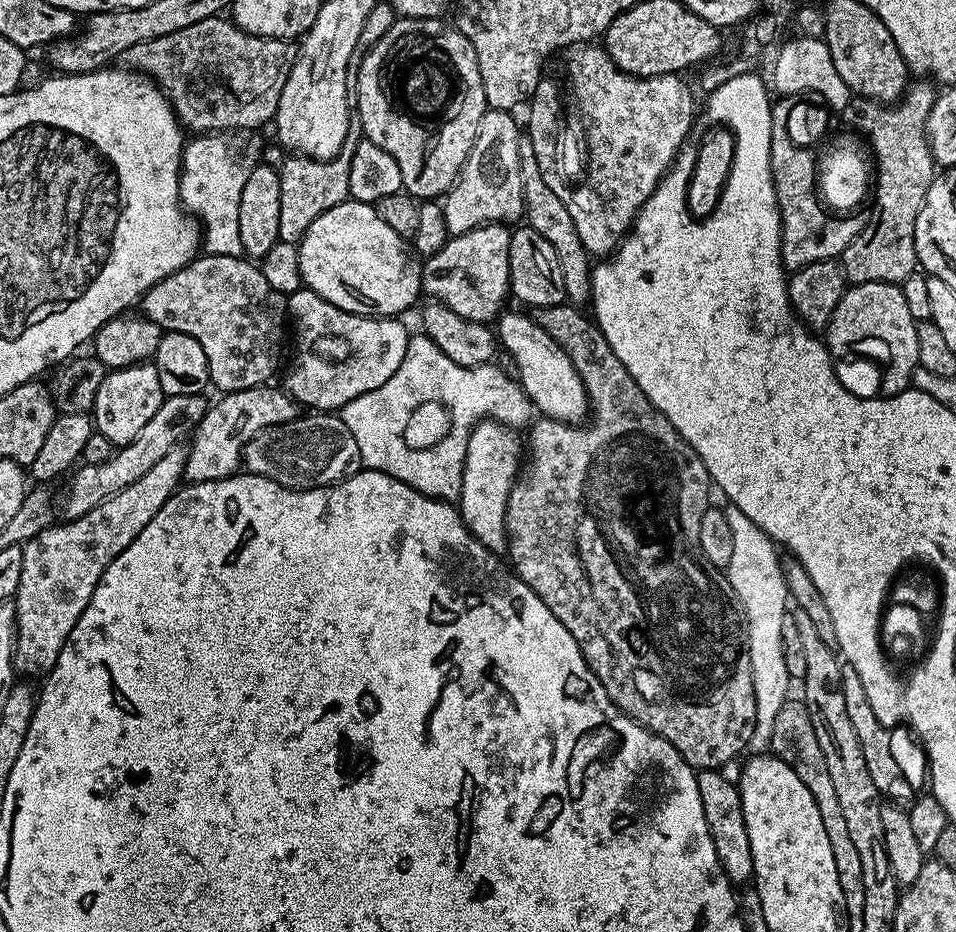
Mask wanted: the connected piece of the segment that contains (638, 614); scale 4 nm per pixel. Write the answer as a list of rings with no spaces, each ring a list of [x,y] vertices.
[[[568,302],[538,308],[534,312],[536,324],[542,326],[542,330],[546,330],[546,334],[550,334],[550,338],[554,338],[554,342],[562,346],[566,358],[574,362],[590,401],[590,415],[586,422],[579,426],[563,424],[560,420],[540,418],[537,419],[536,425],[533,423],[527,429],[529,432],[528,440],[526,436],[526,456],[532,461],[529,464],[527,461],[521,467],[516,484],[510,490],[504,523],[506,553],[508,552],[509,556],[507,559],[510,561],[512,571],[520,580],[526,582],[526,586],[530,586],[530,590],[534,590],[534,594],[538,594],[542,602],[546,602],[550,614],[554,614],[554,618],[558,618],[558,622],[562,622],[562,626],[570,630],[570,634],[578,642],[584,661],[588,663],[598,682],[602,682],[606,694],[620,707],[621,712],[631,716],[643,728],[648,728],[651,732],[657,732],[662,738],[666,738],[666,742],[673,744],[678,754],[682,754],[682,758],[694,770],[706,768],[720,770],[725,767],[723,764],[730,763],[744,747],[747,749],[751,745],[756,725],[756,699],[746,636],[743,631],[736,632],[735,626],[732,625],[732,619],[735,618],[736,612],[738,613],[732,587],[727,575],[709,560],[705,560],[700,552],[698,529],[702,523],[702,514],[706,514],[706,510],[710,507],[708,471],[702,458],[698,458],[695,450],[678,434],[678,430],[674,430],[672,423],[653,406],[650,398],[646,398],[638,382],[634,382],[630,370],[626,370],[618,354],[610,350],[600,329],[587,315],[584,317],[580,312],[583,311],[579,307]]]

